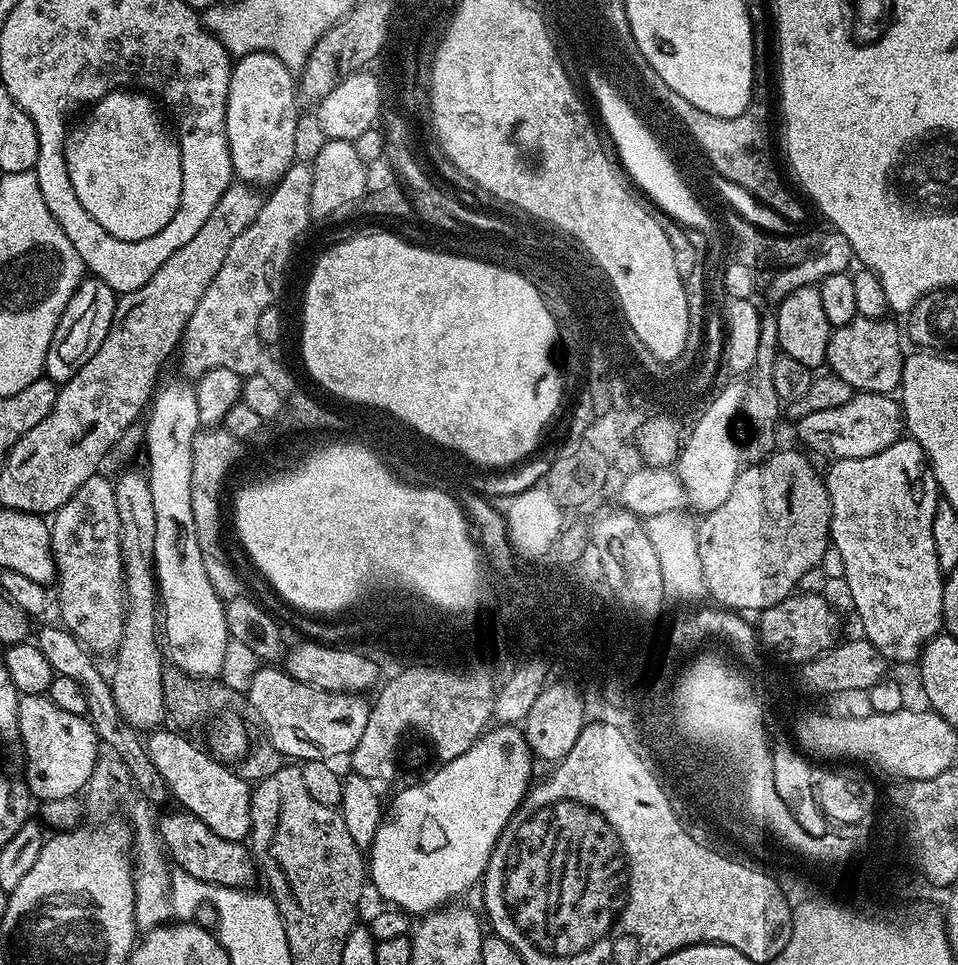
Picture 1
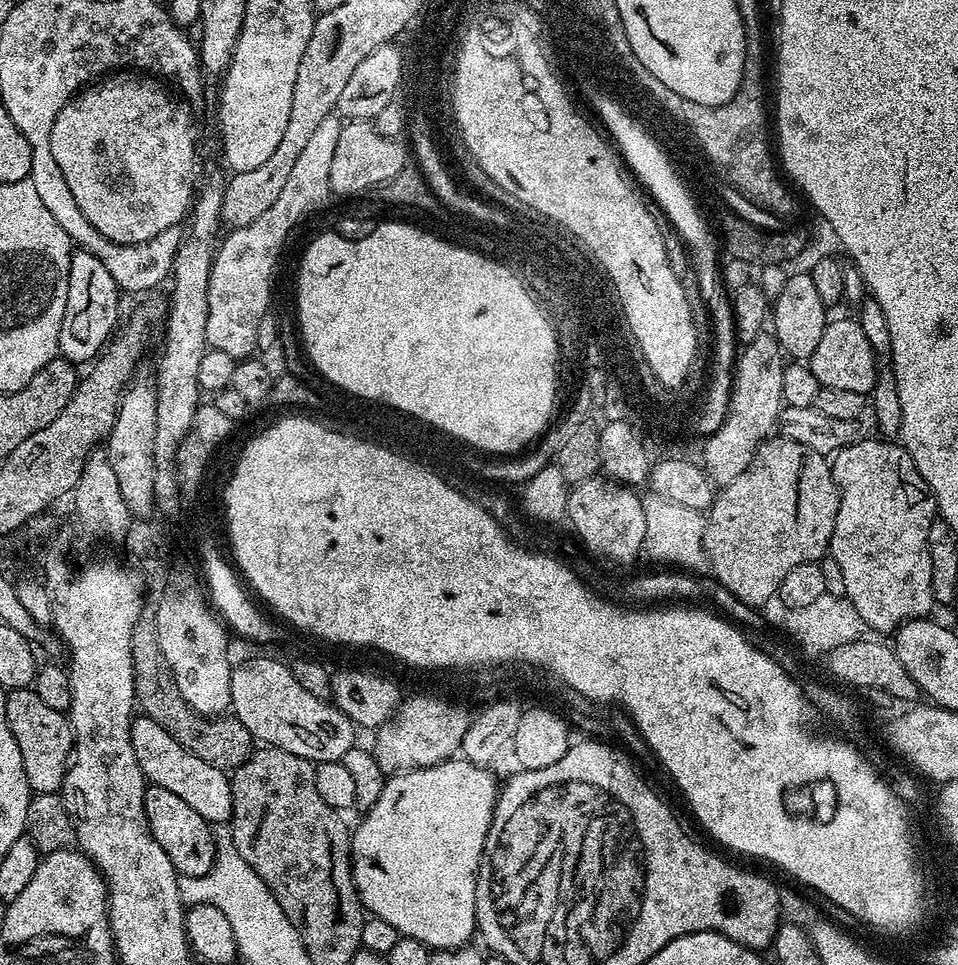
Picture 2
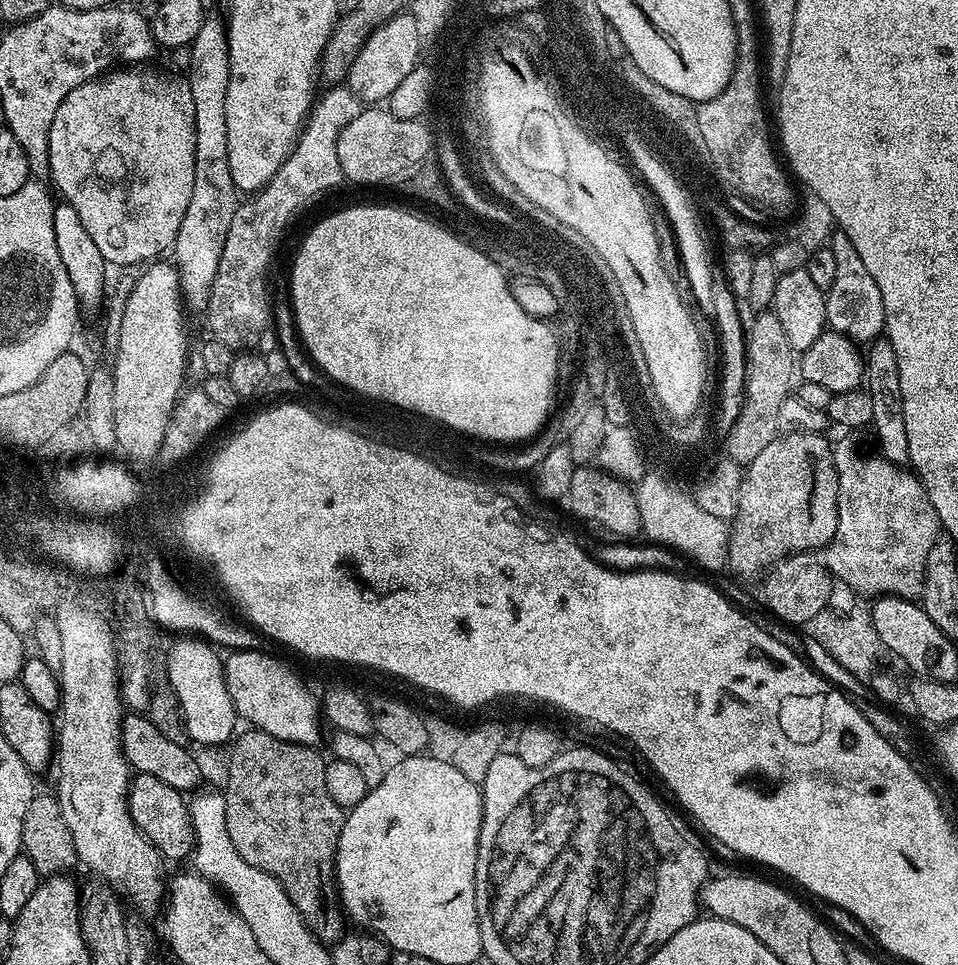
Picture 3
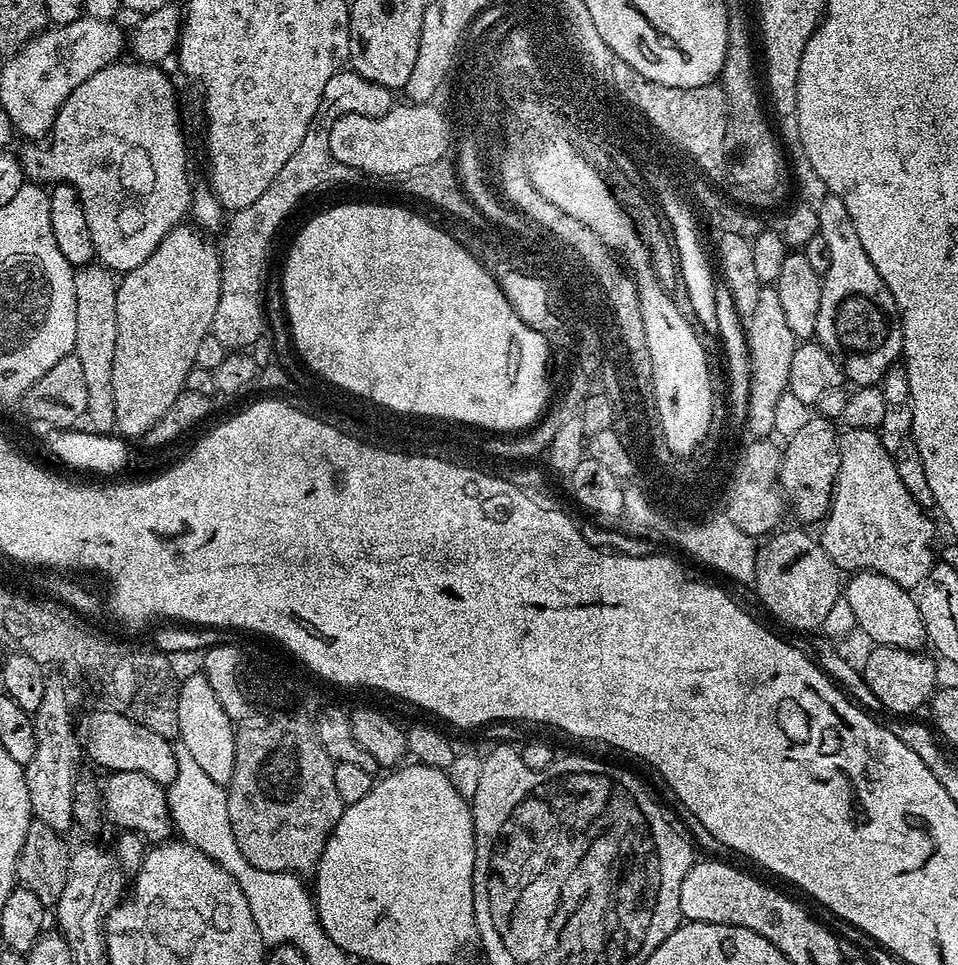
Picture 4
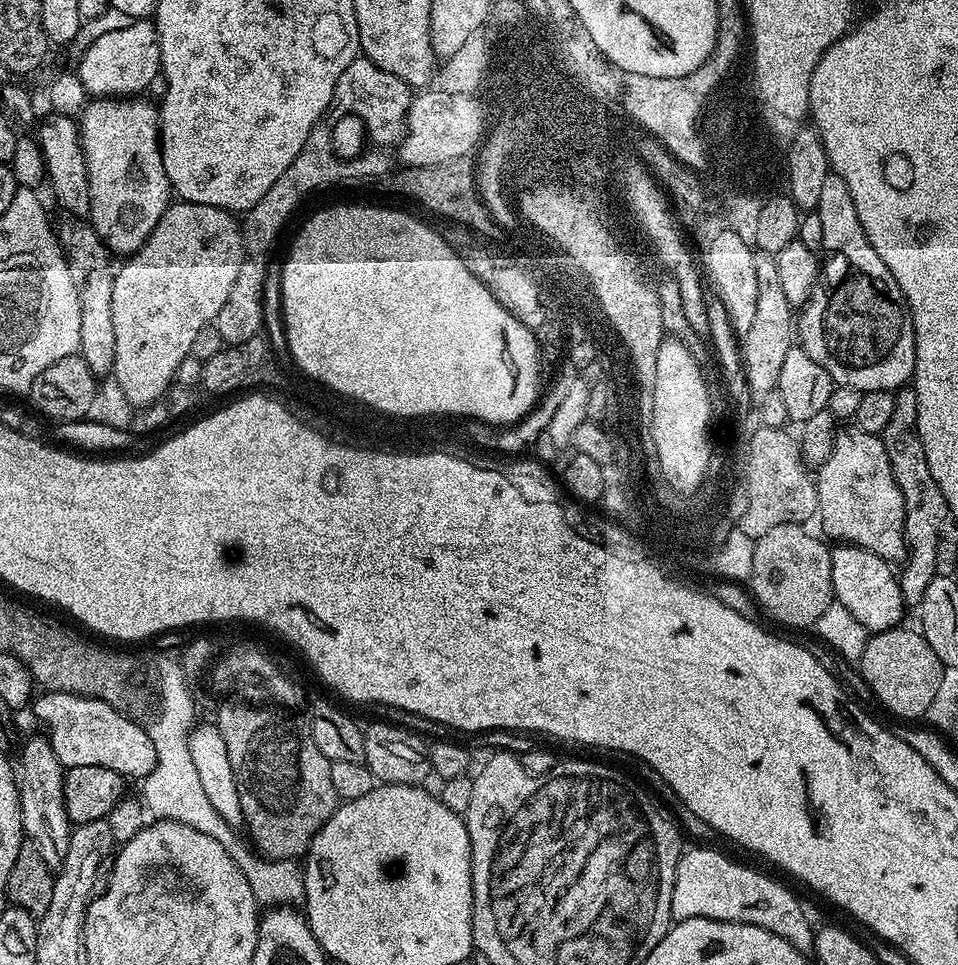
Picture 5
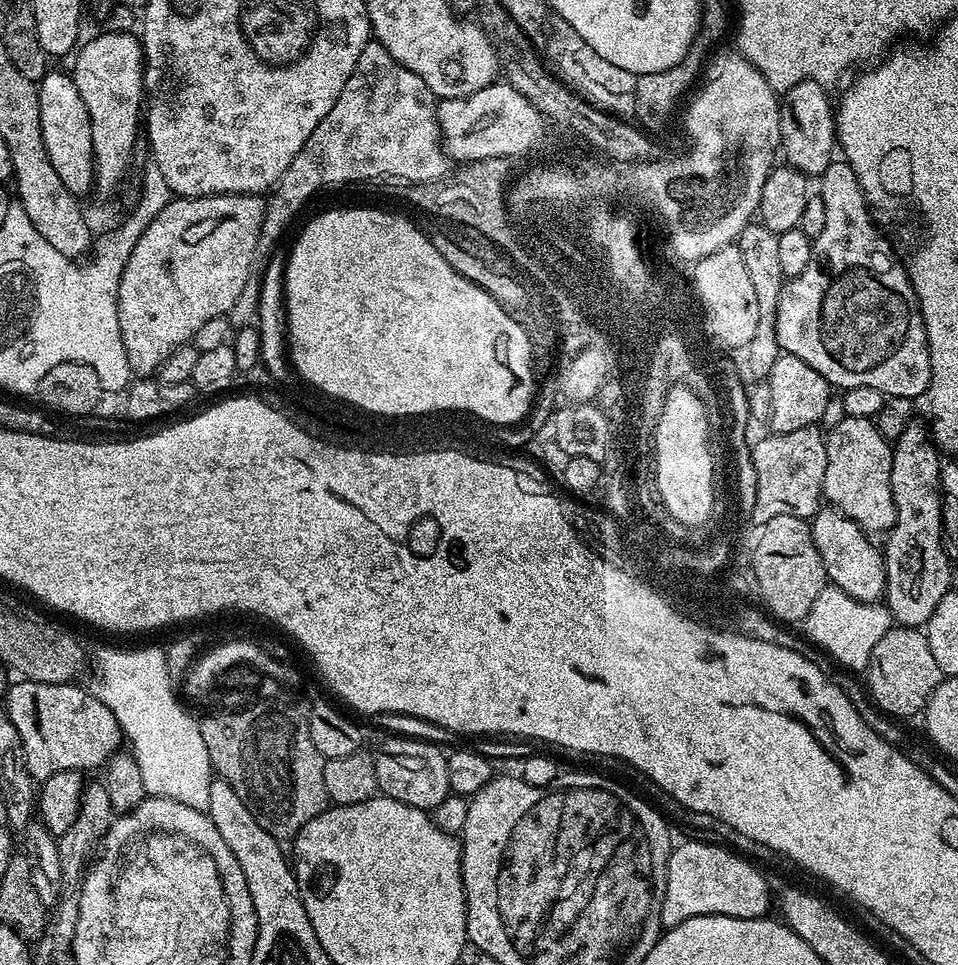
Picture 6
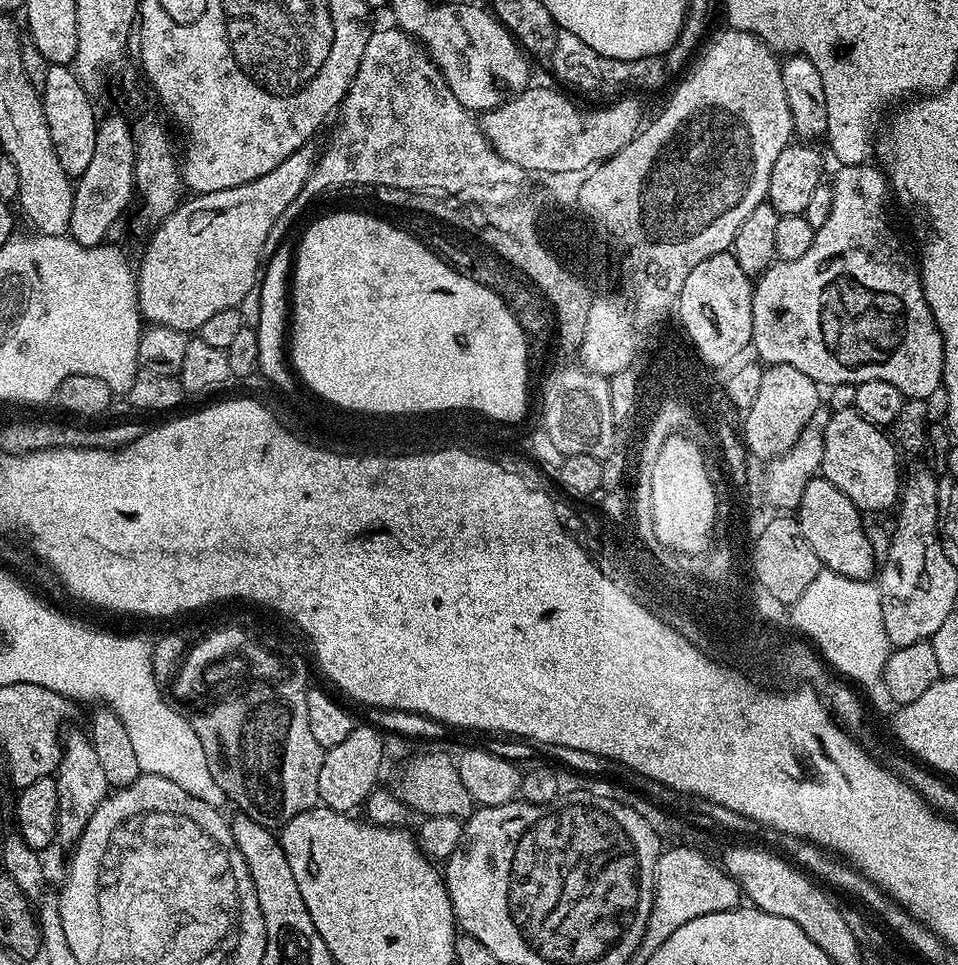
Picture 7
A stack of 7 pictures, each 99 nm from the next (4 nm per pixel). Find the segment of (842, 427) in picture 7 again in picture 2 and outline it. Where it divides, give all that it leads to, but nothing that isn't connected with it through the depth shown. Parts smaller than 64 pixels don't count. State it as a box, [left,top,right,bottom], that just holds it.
[830,438,938,633]

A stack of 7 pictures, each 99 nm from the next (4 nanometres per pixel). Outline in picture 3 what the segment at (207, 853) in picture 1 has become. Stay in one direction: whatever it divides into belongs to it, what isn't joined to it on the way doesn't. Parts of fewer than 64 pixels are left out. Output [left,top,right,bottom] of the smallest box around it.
[128,772,196,861]

